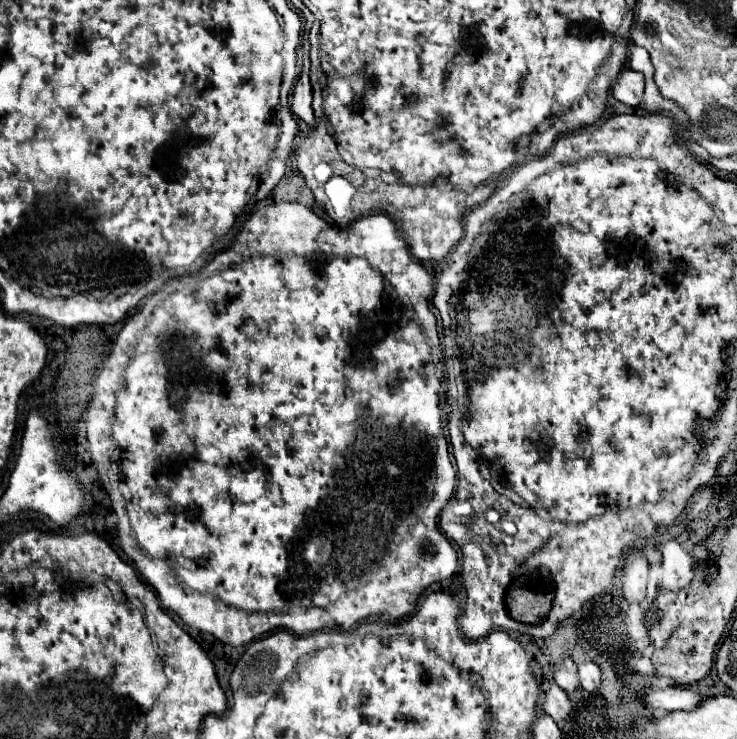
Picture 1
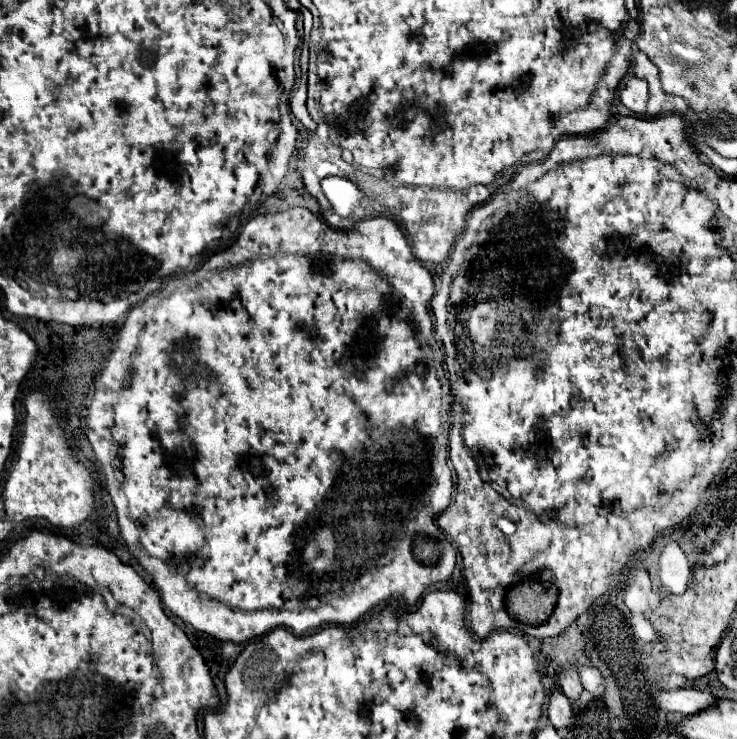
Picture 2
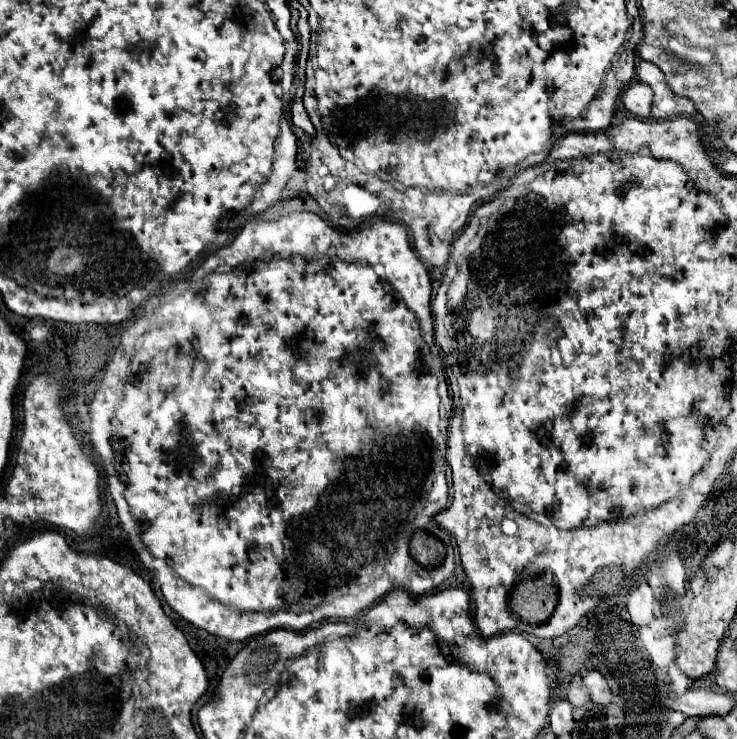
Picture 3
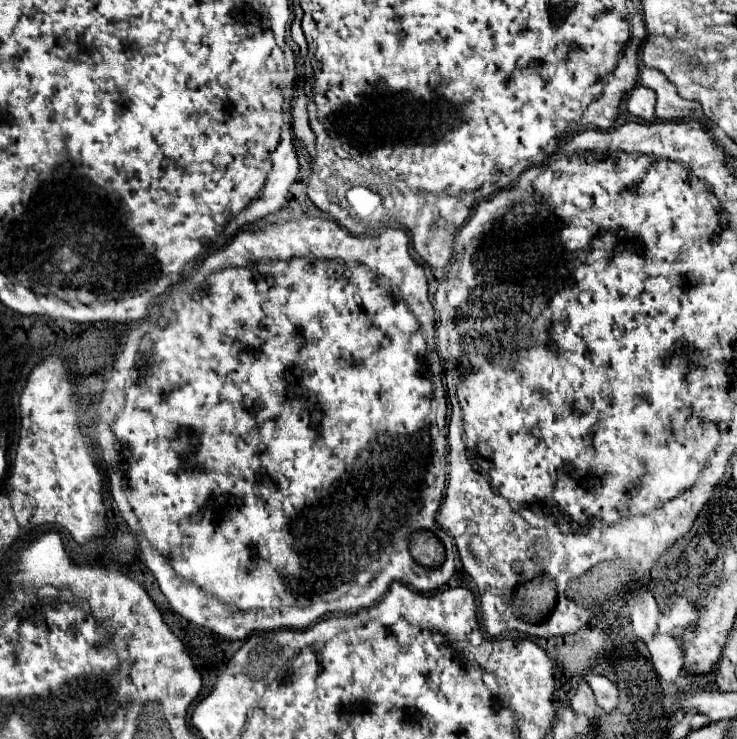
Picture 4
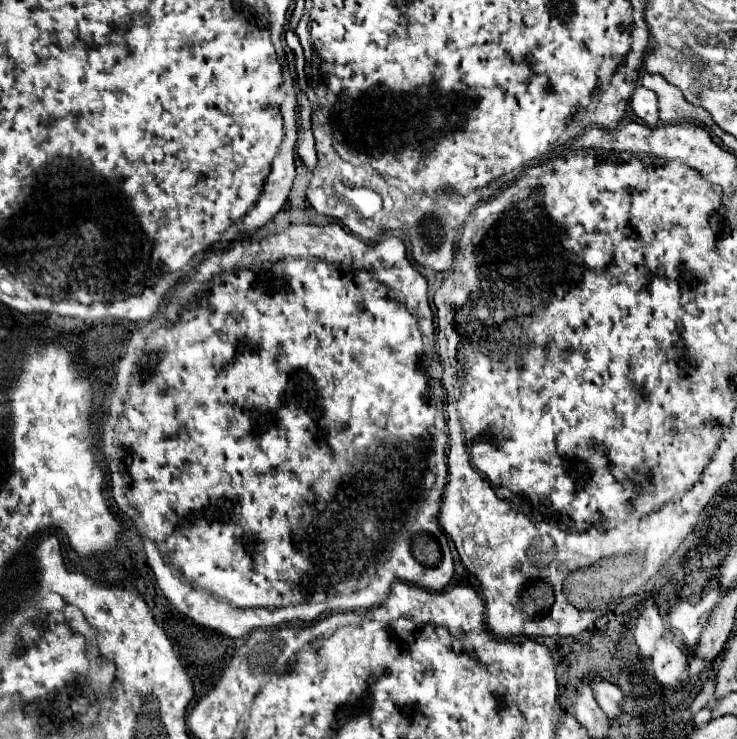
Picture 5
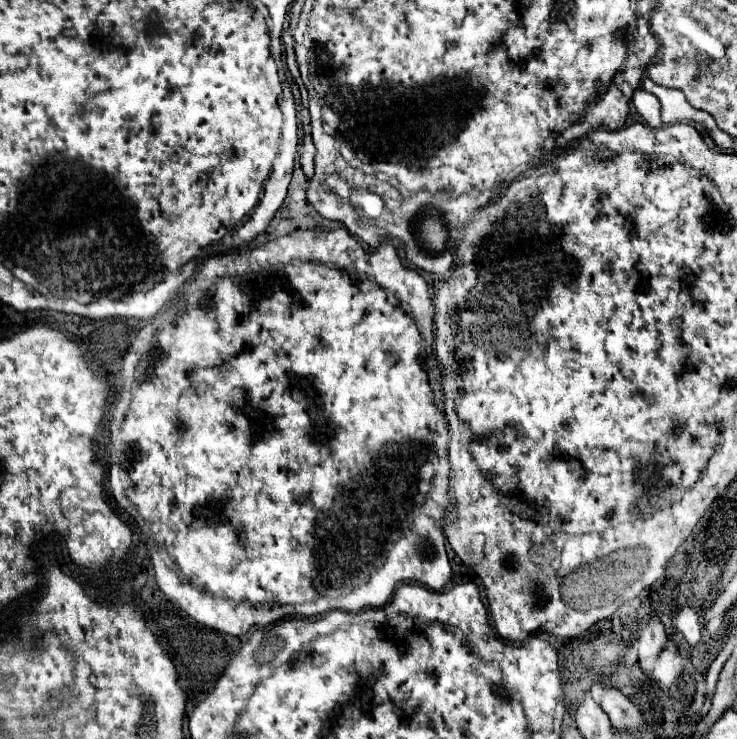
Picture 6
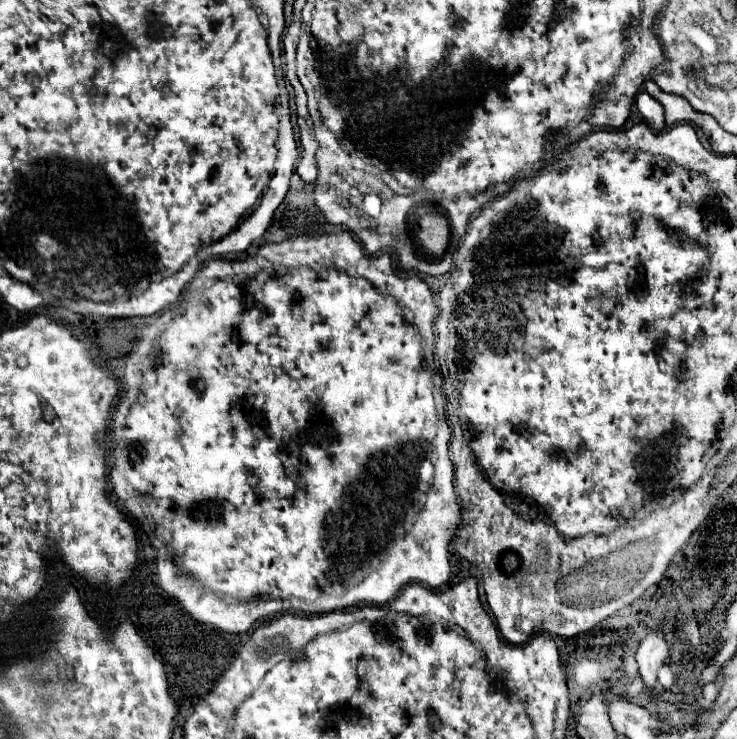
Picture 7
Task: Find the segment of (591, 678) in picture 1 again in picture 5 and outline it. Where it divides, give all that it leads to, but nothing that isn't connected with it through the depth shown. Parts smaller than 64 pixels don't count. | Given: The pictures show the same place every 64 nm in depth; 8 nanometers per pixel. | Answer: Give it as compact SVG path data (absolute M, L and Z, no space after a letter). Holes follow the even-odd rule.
M594 680L592 688L596 692L596 702L598 706L608 714L610 720L616 720L622 716L622 704L624 704L624 694L618 686L604 682L604 680Z

